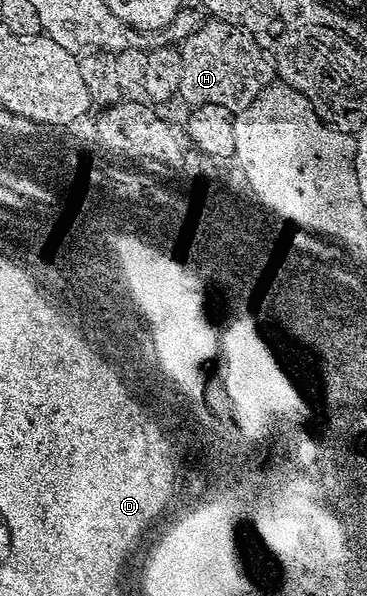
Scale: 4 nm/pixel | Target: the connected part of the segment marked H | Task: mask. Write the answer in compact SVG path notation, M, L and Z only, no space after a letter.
M203 22L180 44L184 73L180 77L178 95L190 103L191 108L222 105L231 113L248 109L248 105L252 105L252 101L271 86L276 72L246 32L231 23L209 22Z

